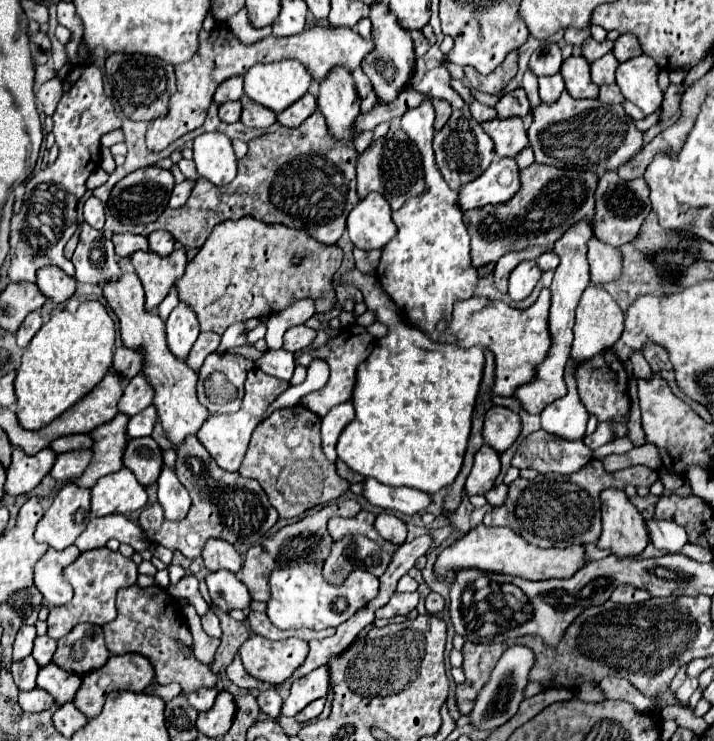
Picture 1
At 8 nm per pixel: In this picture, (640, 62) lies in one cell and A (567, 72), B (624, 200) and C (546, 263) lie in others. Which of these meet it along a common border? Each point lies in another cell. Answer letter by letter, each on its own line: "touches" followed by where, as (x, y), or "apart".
A: apart
B: apart
C: apart

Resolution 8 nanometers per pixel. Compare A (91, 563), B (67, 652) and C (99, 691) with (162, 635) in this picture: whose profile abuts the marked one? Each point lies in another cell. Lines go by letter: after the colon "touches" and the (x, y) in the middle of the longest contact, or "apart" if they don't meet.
A: touches (115, 601)
B: touches (104, 640)
C: touches (143, 656)

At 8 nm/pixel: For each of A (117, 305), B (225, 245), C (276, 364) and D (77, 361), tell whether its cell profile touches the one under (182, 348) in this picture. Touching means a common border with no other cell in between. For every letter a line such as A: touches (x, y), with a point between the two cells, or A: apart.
A: touches (167, 344)
B: touches (195, 313)
C: apart
D: apart

